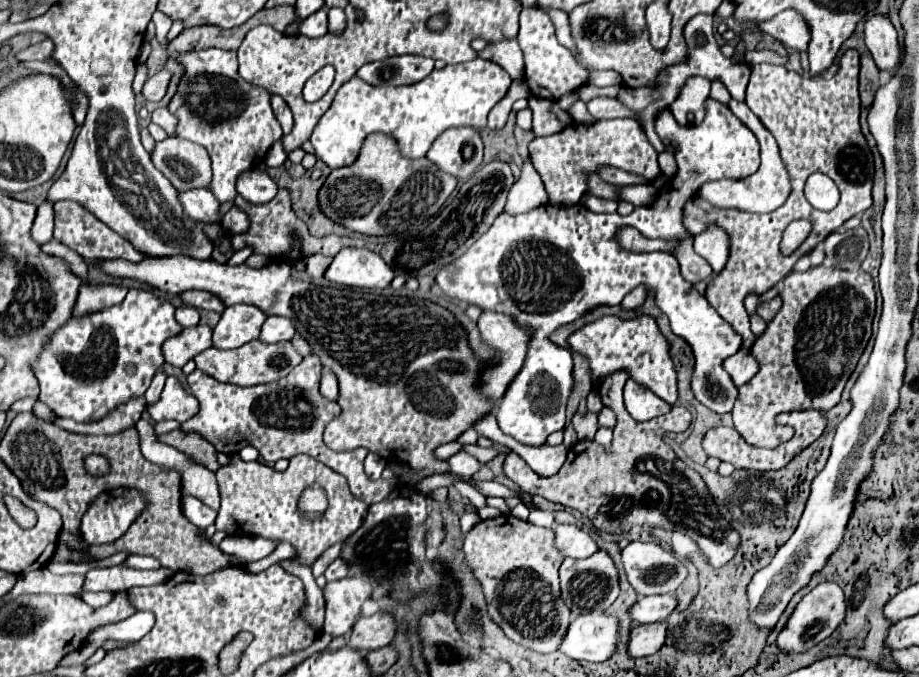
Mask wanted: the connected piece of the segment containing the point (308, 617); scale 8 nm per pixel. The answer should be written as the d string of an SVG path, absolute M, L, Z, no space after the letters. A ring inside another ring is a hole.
M282 561L282 567L286 568L286 572L292 572L296 574L302 582L304 582L304 590L306 590L306 602L304 606L300 608L300 618L310 624L314 630L322 630L322 624L324 624L324 598L322 598L322 590L318 590L316 582L314 582L314 576L310 572L310 568L298 568L296 564L291 561Z

